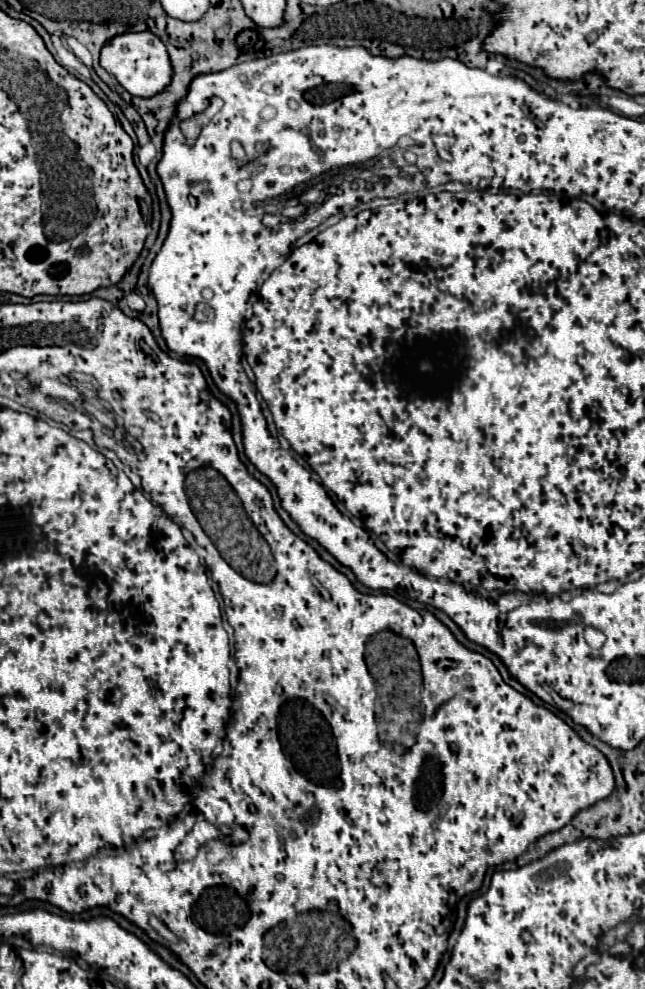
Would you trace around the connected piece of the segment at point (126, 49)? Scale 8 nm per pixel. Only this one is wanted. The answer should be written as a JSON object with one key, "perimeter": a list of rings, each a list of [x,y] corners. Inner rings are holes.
{"perimeter":[[[130,32],[124,36],[112,38],[102,48],[100,66],[106,72],[114,74],[126,92],[130,92],[132,96],[140,96],[140,98],[152,98],[164,92],[168,82],[172,82],[172,64],[170,64],[166,46],[152,32],[140,32],[140,34]]]}

